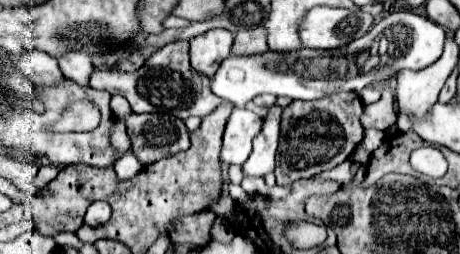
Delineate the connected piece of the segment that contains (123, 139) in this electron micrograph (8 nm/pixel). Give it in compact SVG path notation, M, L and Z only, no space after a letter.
M119 118L117 124L113 126L111 144L113 144L113 148L117 150L119 158L131 148L131 142L126 131L125 120L121 120L121 118Z

